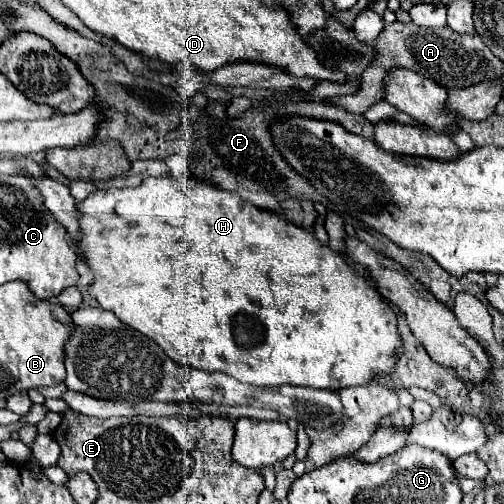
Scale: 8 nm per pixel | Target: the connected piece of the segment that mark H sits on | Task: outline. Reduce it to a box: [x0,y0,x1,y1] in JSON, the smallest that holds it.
[80,175,402,391]

